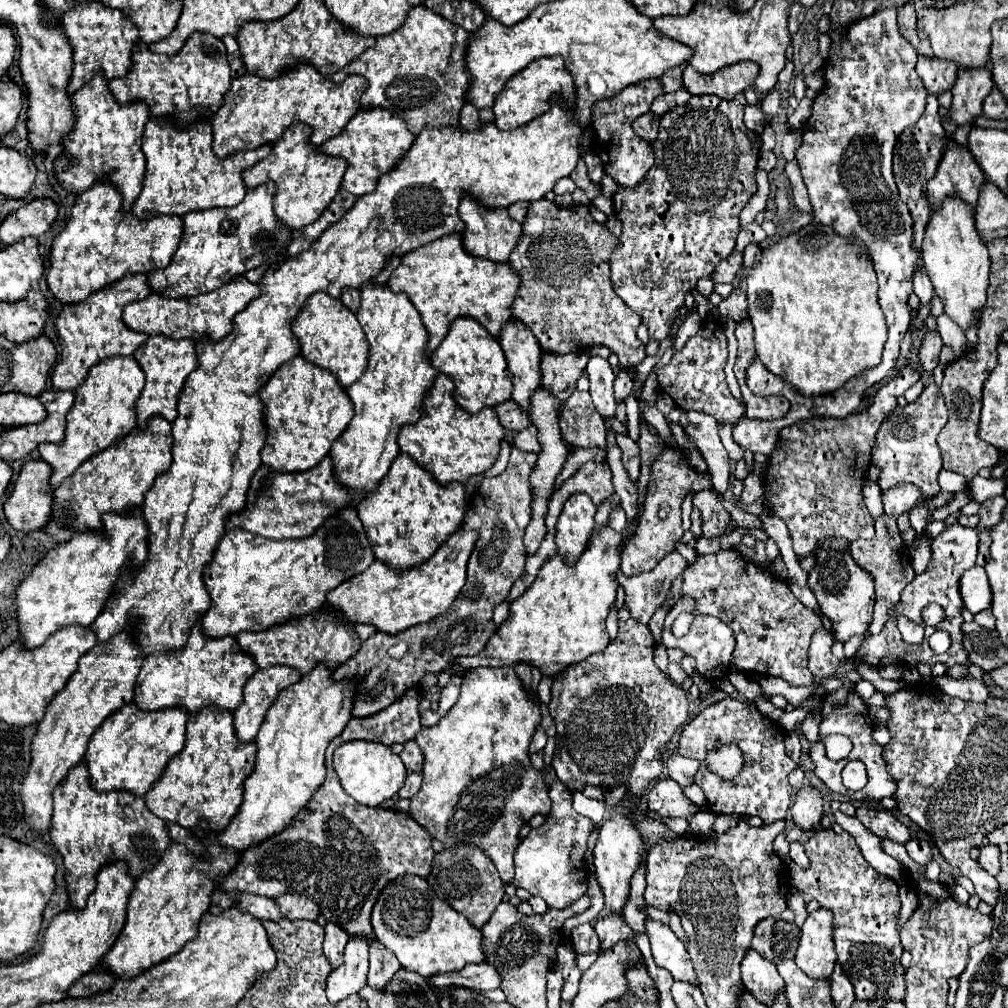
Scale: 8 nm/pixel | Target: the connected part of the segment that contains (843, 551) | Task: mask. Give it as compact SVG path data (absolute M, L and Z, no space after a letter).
M834 538L834 542L826 542L820 554L816 556L816 568L808 576L808 584L818 598L820 612L832 622L834 638L838 642L848 642L852 636L866 634L872 622L872 606L874 606L874 582L870 574L866 574L848 554L848 542Z

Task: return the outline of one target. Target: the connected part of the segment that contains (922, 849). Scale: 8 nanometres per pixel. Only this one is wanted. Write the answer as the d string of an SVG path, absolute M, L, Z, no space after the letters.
M910 838L906 842L906 850L910 854L910 858L922 866L926 866L930 860L932 860L932 848L926 840L920 840L920 838Z

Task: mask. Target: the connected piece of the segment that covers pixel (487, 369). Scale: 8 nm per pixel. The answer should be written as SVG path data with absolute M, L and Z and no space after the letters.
M460 316L452 322L450 332L432 354L432 364L454 378L456 402L470 414L478 414L486 406L498 406L512 398L512 378L498 340L482 328L474 318Z

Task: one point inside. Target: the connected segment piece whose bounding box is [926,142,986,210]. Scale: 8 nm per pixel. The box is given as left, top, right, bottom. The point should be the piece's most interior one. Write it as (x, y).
(958, 175)

